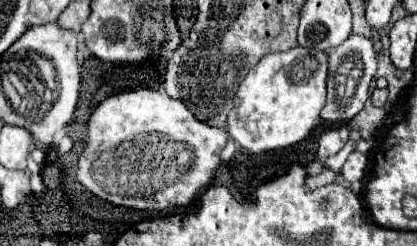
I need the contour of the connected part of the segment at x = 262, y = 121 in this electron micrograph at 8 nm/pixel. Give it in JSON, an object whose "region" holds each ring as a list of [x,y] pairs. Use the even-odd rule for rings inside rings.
{"region":[[[300,46],[286,52],[264,56],[242,80],[234,106],[228,114],[230,136],[248,152],[264,154],[288,148],[308,136],[318,122],[326,102],[328,58],[320,50],[304,50]]]}

